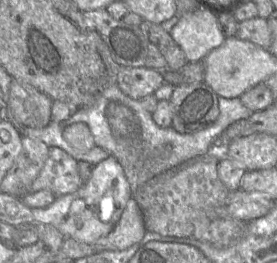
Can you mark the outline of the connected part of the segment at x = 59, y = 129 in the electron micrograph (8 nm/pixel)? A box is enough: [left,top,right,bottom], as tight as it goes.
[20,84,253,197]

